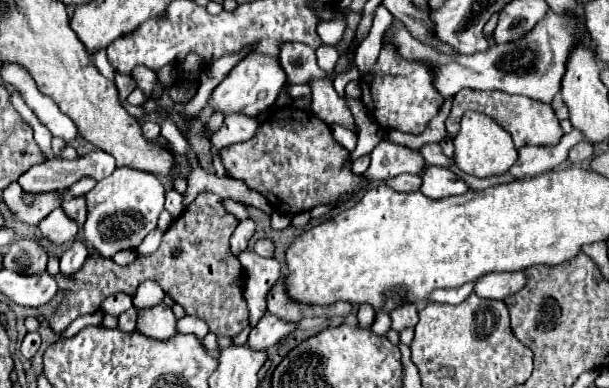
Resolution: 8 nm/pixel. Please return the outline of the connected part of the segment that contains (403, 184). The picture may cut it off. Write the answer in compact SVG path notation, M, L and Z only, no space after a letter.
M404 173L404 175L398 175L398 177L390 179L390 181L386 181L386 185L390 185L392 189L404 191L404 193L406 191L418 191L420 183L422 183L420 175L410 175L410 173Z

